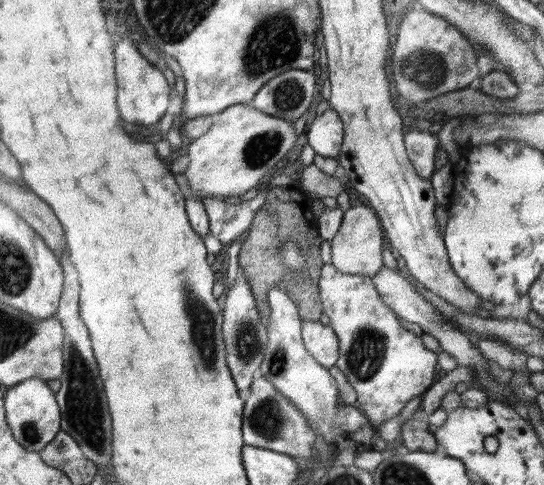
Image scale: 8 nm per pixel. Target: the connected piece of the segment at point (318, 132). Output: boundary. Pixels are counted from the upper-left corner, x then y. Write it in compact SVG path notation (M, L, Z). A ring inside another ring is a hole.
M335 110L319 114L309 126L308 144L321 156L338 158L344 137L344 124Z

